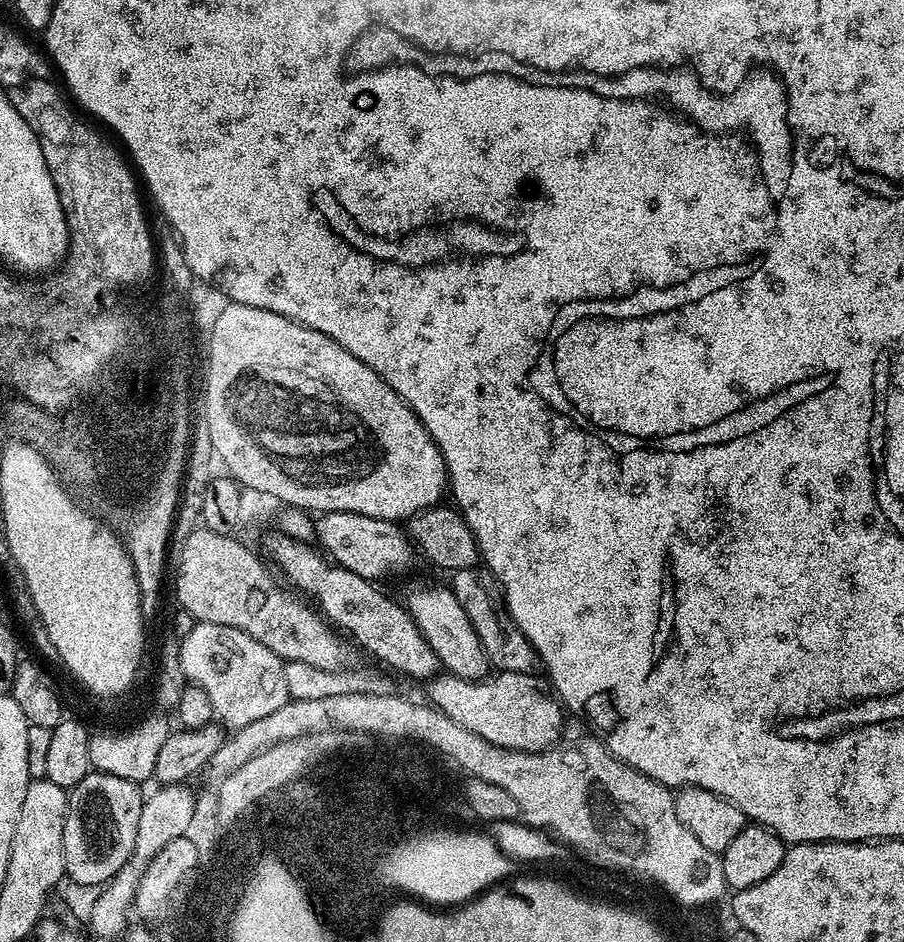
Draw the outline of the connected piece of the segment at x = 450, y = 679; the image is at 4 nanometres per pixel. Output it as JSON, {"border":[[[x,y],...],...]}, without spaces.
{"border":[[[513,672],[492,674],[483,680],[463,680],[451,674],[440,674],[427,685],[427,688],[429,687],[427,699],[438,711],[445,712],[454,722],[458,722],[458,726],[466,726],[466,730],[478,734],[478,738],[486,738],[486,742],[494,746],[508,748],[511,752],[542,752],[559,741],[556,739],[560,736],[560,727],[564,724],[565,713],[551,695],[548,697],[536,685],[536,679],[535,675],[527,676]]]}

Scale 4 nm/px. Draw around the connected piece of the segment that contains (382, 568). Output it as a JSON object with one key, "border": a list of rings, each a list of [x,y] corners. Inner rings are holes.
{"border":[[[326,512],[315,521],[314,536],[317,541],[320,539],[319,547],[339,567],[358,574],[363,580],[380,582],[383,576],[392,576],[412,564],[413,541],[399,523],[390,520],[366,518],[349,512]]]}

